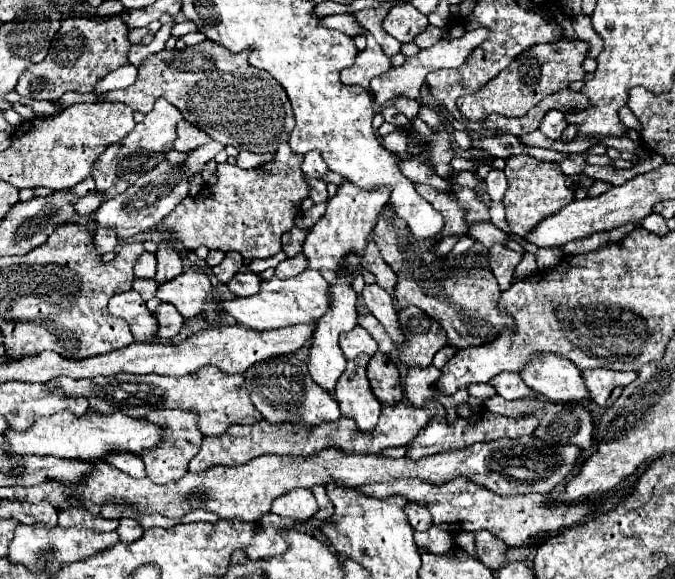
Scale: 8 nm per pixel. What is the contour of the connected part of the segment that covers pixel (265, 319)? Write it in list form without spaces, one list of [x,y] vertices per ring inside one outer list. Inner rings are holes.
[[[305,270],[293,278],[281,280],[271,278],[269,282],[261,284],[261,290],[249,298],[233,298],[223,302],[223,308],[243,326],[251,330],[277,330],[285,326],[297,324],[315,324],[331,306],[329,282],[317,270]]]

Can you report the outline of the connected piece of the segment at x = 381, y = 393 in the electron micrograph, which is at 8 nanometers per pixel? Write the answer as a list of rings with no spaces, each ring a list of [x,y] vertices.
[[[375,352],[375,356],[367,364],[367,378],[371,382],[373,394],[383,406],[395,406],[401,402],[403,390],[399,370],[389,356]]]

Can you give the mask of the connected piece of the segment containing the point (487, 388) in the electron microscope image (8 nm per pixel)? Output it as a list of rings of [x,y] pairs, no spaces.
[[[473,384],[473,386],[469,386],[469,394],[475,396],[475,398],[489,398],[495,392],[497,390],[491,384]]]

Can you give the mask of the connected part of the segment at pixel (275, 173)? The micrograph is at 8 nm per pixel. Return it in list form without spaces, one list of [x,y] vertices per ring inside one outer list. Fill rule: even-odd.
[[[279,142],[273,160],[259,168],[243,170],[227,162],[217,164],[217,182],[205,184],[195,196],[185,196],[151,232],[159,234],[163,242],[171,242],[179,252],[207,246],[209,250],[235,250],[249,260],[275,256],[281,250],[283,232],[293,228],[301,202],[311,194],[301,164],[303,156],[295,154],[289,142]]]

